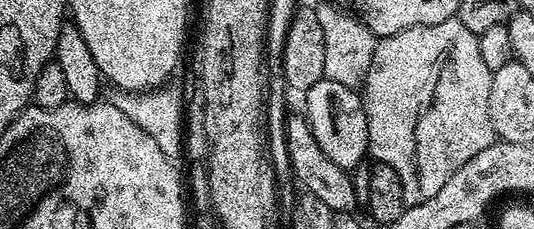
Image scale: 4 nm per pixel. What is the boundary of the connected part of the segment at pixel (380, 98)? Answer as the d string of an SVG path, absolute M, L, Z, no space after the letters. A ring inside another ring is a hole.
M458 16L445 19L441 23L402 29L393 35L376 40L373 63L369 63L369 75L361 86L363 108L367 110L367 148L370 156L372 158L375 156L374 160L378 164L391 165L393 171L397 171L397 175L401 175L403 197L408 206L416 205L437 195L437 191L441 191L441 187L445 187L445 183L449 183L449 179L458 169L465 167L465 163L469 163L469 159L473 159L478 153L485 151L485 147L495 144L497 140L495 128L489 119L489 91L491 90L492 72L492 69L485 67L485 59L481 57L478 36L473 31L469 31L469 27L465 27L465 23L461 23Z

